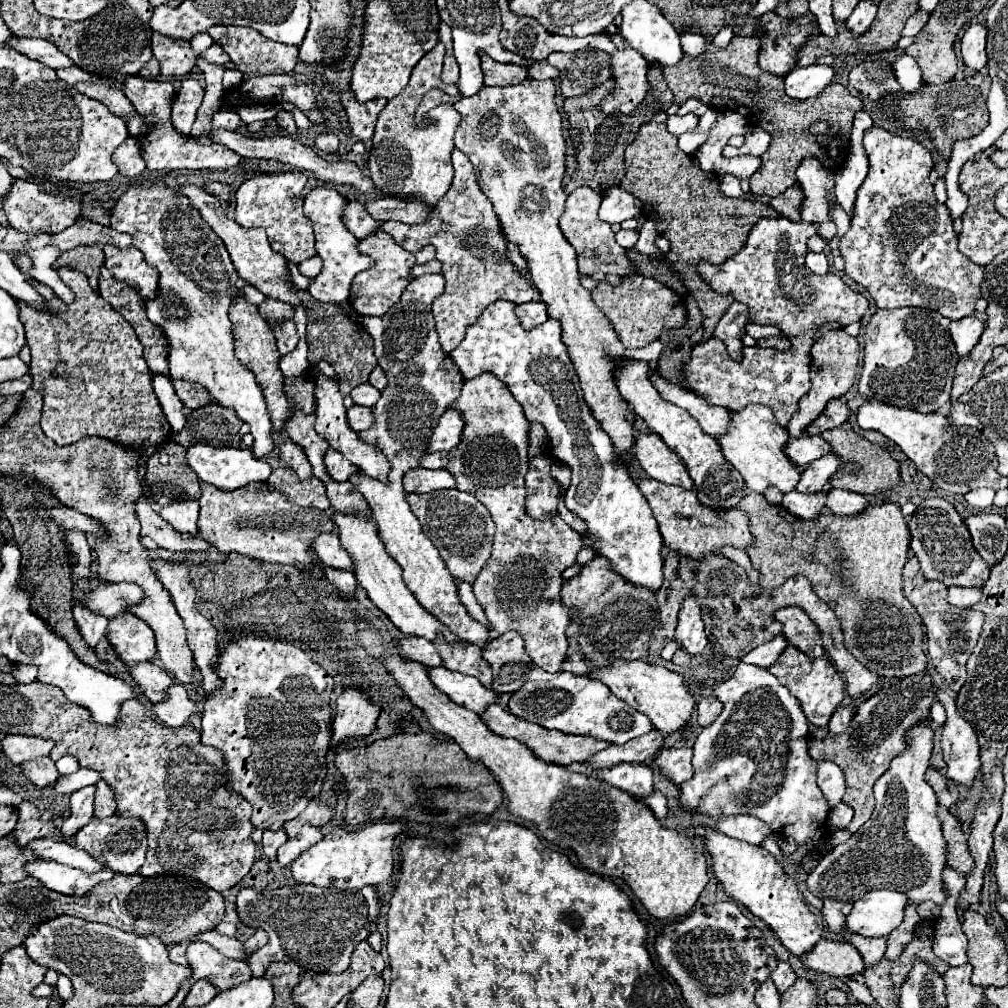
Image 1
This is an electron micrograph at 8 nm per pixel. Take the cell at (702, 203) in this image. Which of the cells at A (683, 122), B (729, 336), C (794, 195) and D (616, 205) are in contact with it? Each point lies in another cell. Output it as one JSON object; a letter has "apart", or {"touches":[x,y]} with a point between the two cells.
{"A":{"touches":[669,130]},"B":{"touches":[720,317]},"C":{"touches":[774,209]},"D":{"touches":[634,197]}}

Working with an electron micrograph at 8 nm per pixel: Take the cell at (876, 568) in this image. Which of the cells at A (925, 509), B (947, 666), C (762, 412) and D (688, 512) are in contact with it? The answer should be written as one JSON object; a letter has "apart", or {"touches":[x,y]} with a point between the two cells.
{"A":{"touches":[909,533]},"B":{"touches":[908,599]},"C":{"touches":[755,492]},"D":{"touches":[748,526]}}

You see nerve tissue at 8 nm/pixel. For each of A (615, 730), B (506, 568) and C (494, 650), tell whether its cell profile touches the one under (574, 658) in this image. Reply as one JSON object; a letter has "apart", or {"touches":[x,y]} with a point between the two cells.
{"A":{"touches":[574,673]},"B":{"touches":[567,642]},"C":"apart"}

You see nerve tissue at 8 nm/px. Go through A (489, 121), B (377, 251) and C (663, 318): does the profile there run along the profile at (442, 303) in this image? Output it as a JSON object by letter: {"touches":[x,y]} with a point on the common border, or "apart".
{"A":{"touches":[482,192]},"B":{"touches":[396,241]},"C":"apart"}

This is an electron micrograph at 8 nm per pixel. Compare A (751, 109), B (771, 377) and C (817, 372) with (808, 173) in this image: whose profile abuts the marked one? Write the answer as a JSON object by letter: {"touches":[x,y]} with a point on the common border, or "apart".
{"A":{"touches":[817,160]},"B":{"touches":[812,224]},"C":"apart"}

